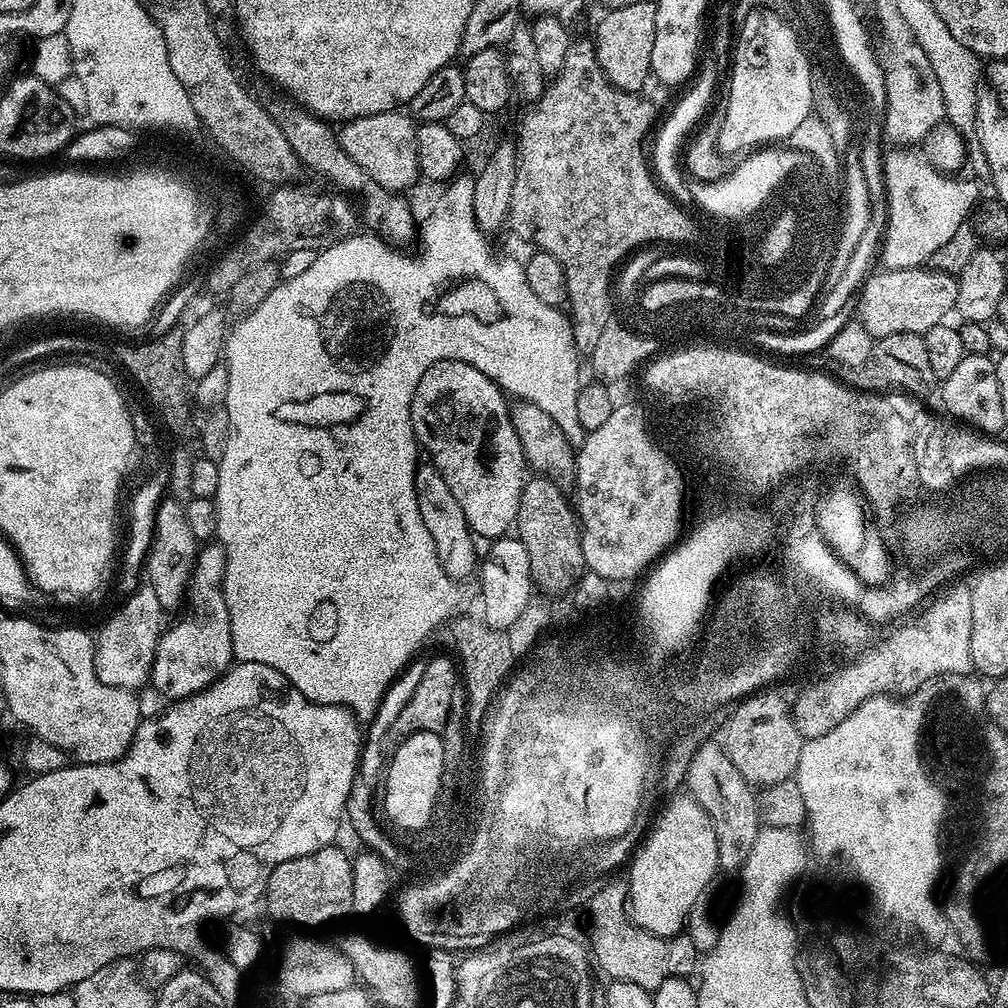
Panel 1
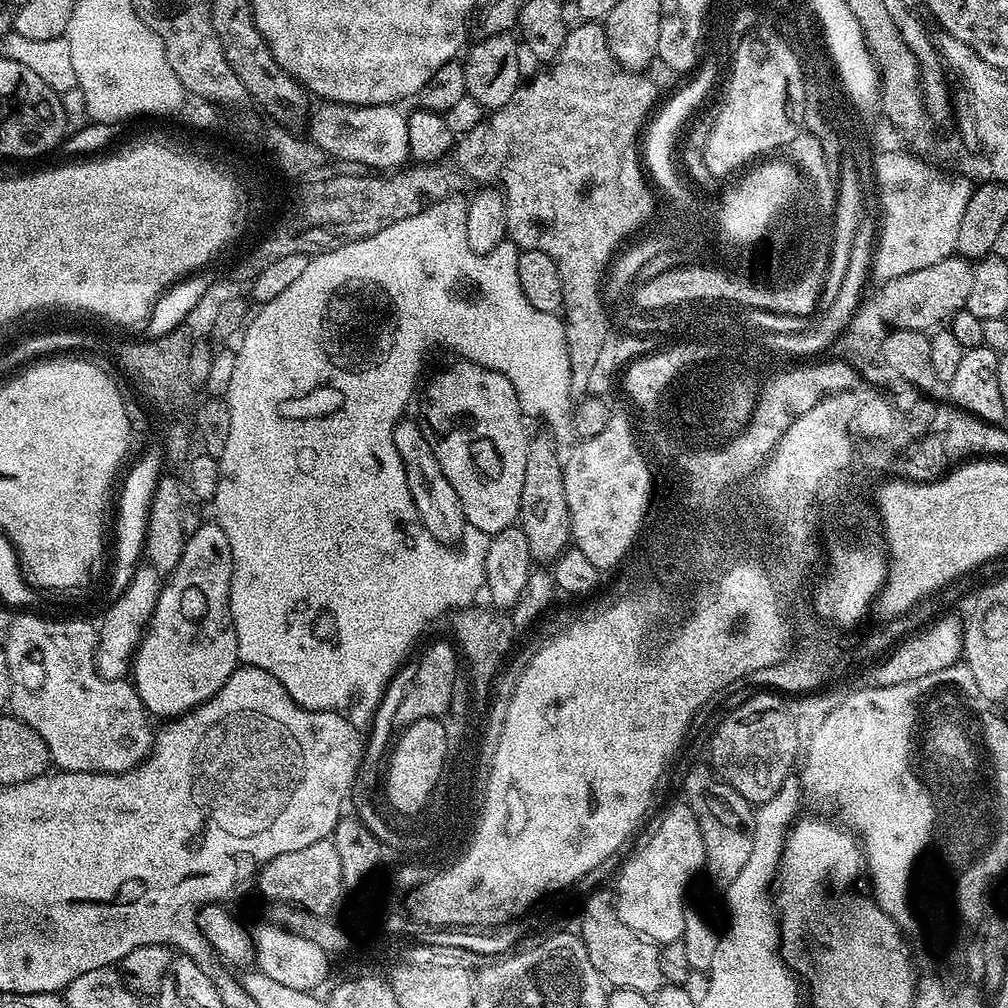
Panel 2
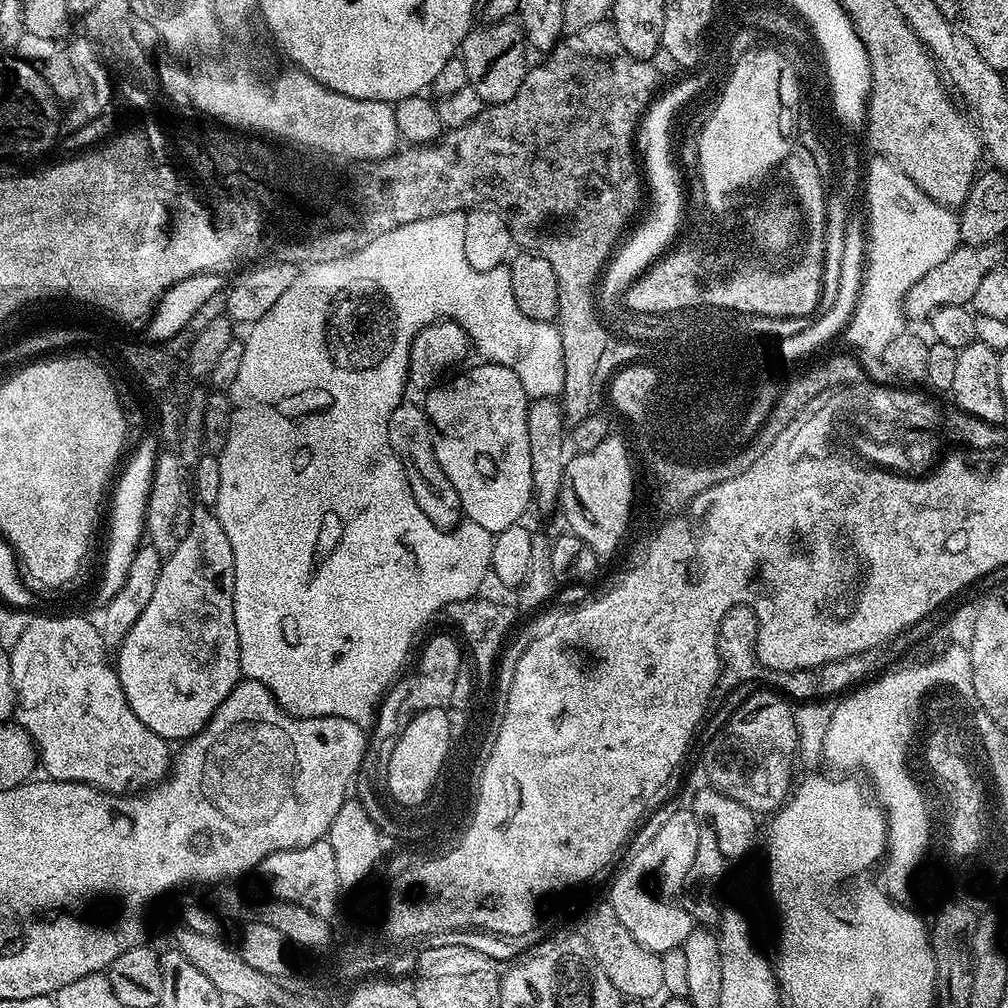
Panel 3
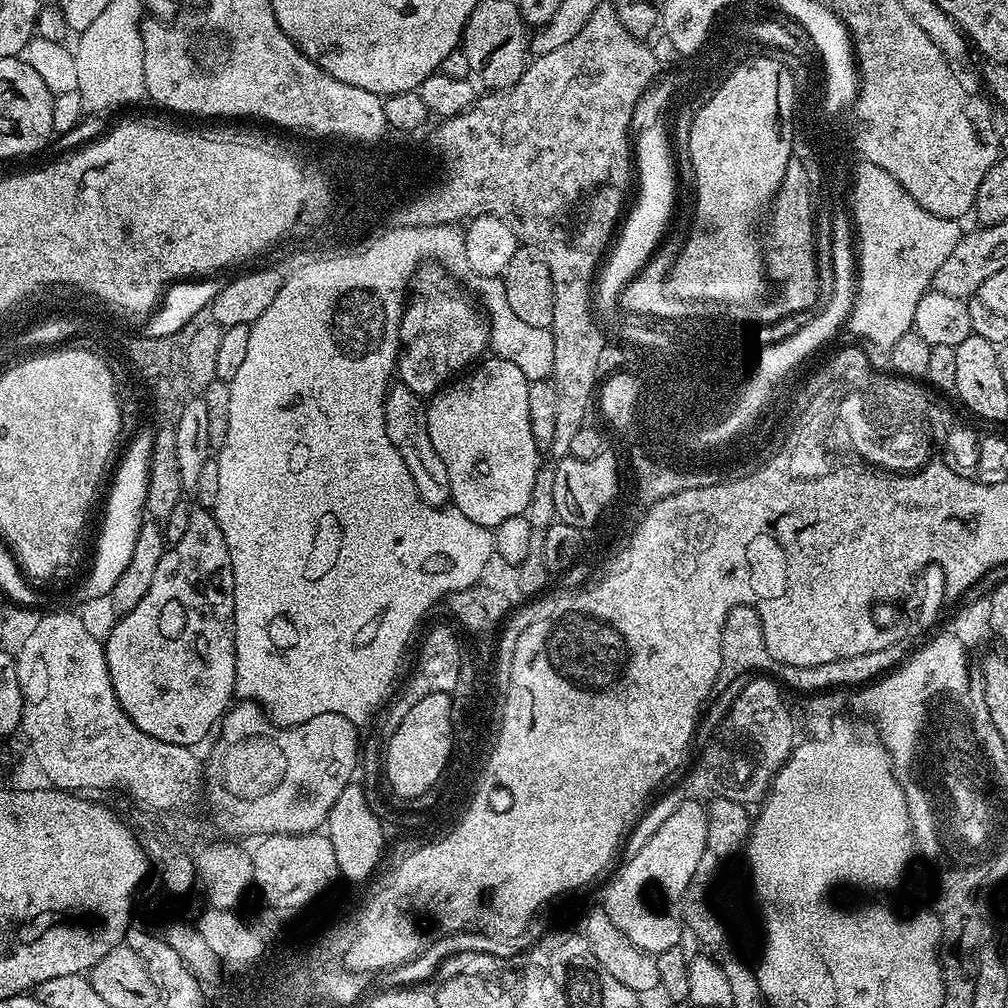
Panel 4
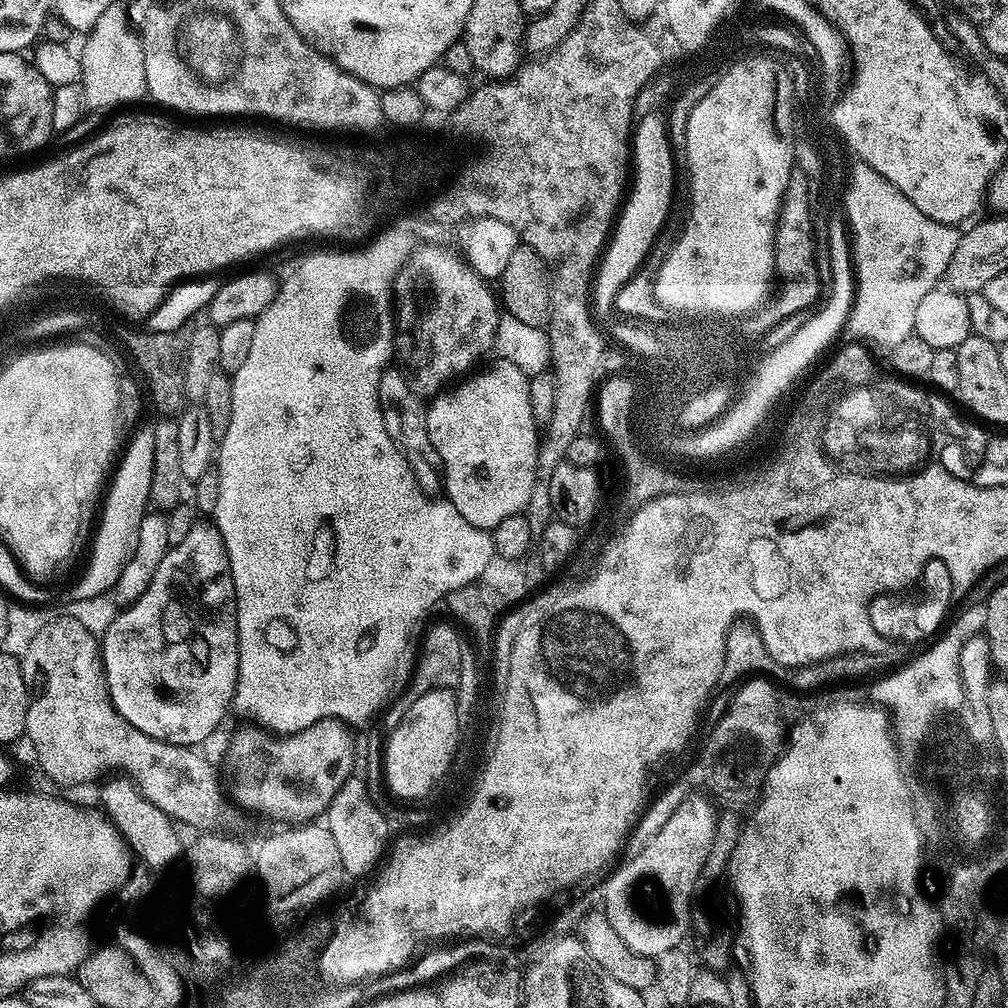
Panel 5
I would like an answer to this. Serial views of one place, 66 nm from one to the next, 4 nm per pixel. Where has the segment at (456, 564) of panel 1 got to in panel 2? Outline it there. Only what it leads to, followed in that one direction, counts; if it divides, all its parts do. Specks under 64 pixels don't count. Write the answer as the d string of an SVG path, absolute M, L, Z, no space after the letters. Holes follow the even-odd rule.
M405 418L396 423L394 446L398 446L398 454L404 463L406 486L410 486L410 498L414 498L418 518L422 518L426 530L430 530L430 534L434 534L438 542L449 546L459 545L466 536L462 502L454 491L454 486L450 486L449 480L446 479L446 474L442 474L442 466L438 466L434 450L430 450L430 442L426 442L424 432L415 419Z

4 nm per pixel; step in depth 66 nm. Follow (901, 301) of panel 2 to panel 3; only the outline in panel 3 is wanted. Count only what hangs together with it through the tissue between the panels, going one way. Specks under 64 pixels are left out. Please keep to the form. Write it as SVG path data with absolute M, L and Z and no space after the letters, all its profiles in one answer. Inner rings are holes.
M993 242L982 246L964 244L956 248L954 254L950 254L950 258L946 258L946 262L934 266L934 270L930 270L930 274L918 278L918 282L914 282L914 286L910 286L904 299L905 317L909 321L927 321L942 306L950 306L951 304L971 305L982 278L986 278L986 274L990 274L990 270L1001 267L1005 263L1002 245L1003 243Z

